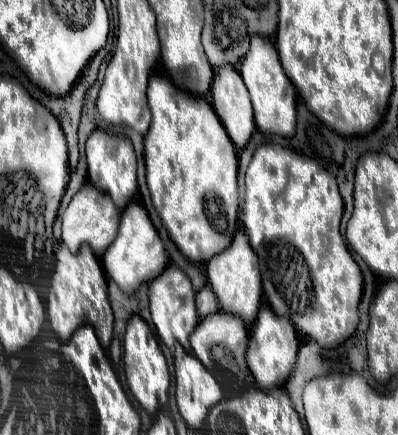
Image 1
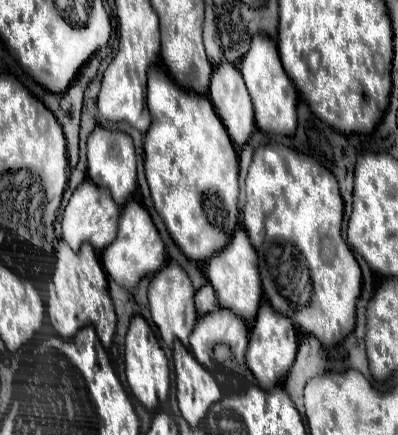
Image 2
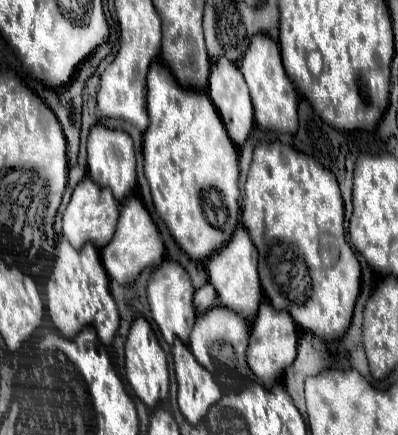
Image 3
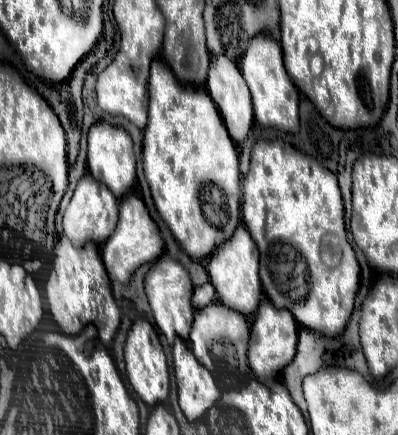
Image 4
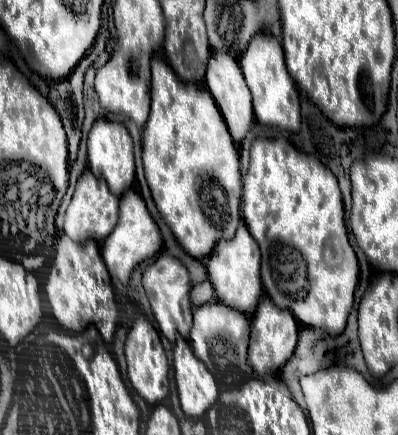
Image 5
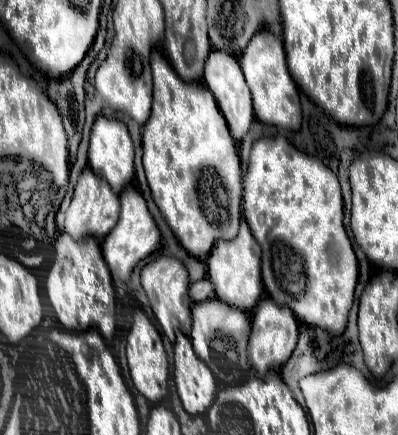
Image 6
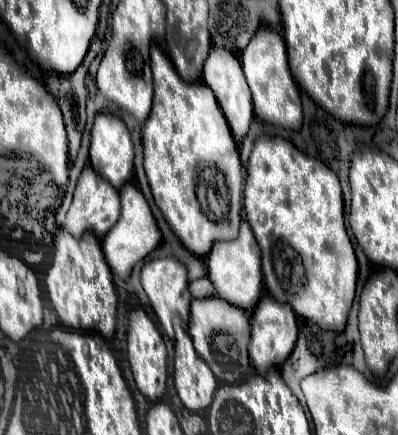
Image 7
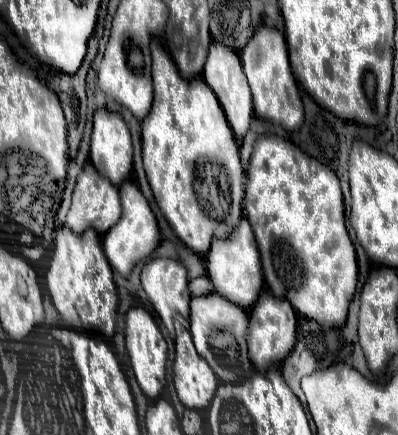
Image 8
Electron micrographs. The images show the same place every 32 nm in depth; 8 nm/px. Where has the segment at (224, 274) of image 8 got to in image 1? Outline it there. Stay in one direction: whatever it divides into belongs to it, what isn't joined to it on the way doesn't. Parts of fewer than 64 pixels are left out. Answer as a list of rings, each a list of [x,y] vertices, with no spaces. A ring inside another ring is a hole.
[[[236,232],[230,248],[216,254],[206,264],[206,276],[208,276],[208,284],[212,286],[212,290],[218,298],[220,310],[242,318],[244,324],[250,328],[256,322],[256,314],[260,310],[262,284],[260,284],[260,270],[258,270],[256,254],[252,252],[252,248],[248,244],[248,236],[244,232]]]

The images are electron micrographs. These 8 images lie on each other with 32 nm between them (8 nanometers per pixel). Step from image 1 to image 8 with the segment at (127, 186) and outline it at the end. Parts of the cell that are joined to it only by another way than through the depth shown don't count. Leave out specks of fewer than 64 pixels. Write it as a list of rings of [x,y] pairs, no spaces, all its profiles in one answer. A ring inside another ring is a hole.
[[[104,108],[96,110],[90,162],[114,186],[128,178],[132,170],[132,140],[120,114]]]

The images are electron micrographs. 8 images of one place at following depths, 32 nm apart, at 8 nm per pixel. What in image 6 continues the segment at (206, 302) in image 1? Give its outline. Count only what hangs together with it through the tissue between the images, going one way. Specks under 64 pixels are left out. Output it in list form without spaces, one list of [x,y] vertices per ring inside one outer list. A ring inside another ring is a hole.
[[[204,278],[204,280],[200,280],[200,282],[194,282],[192,286],[190,286],[190,298],[192,298],[192,302],[204,302],[204,300],[210,300],[210,298],[214,298],[216,294],[214,294],[214,288],[212,288],[212,282],[208,280],[208,278]]]

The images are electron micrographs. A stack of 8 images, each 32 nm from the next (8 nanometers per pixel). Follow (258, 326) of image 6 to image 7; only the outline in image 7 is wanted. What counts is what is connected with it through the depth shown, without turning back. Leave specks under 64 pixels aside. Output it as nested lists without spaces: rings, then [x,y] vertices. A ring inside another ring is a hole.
[[[262,296],[258,306],[254,308],[252,314],[252,334],[250,334],[250,344],[248,344],[248,354],[252,366],[258,370],[260,376],[268,372],[272,366],[284,364],[284,360],[292,354],[292,348],[298,338],[298,324],[296,324],[296,314],[288,304],[280,304],[272,300],[272,296]]]

